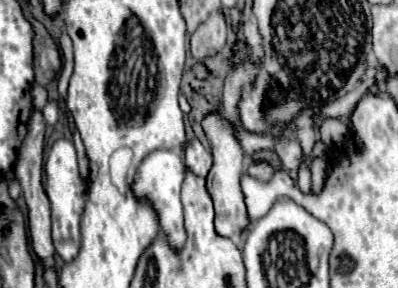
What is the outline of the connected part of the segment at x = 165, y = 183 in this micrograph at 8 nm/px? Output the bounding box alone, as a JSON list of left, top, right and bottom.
[132,149,186,251]

